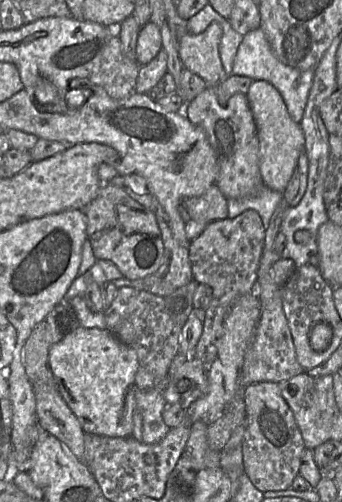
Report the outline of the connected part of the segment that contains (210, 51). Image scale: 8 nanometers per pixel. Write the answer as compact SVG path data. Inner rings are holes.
M214 22L204 32L187 32L179 40L178 54L182 64L209 86L217 86L227 77L219 56L221 36L222 29Z

